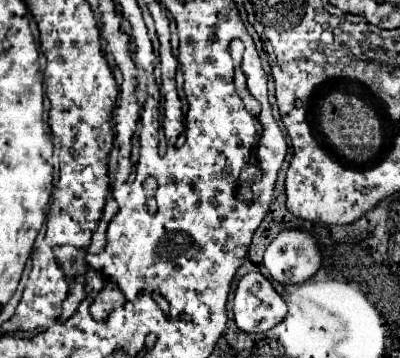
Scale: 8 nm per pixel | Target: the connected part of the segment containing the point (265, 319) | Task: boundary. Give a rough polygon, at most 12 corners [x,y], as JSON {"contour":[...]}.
{"contour":[[260,272],[236,288],[234,318],[244,332],[266,332],[286,302]]}

